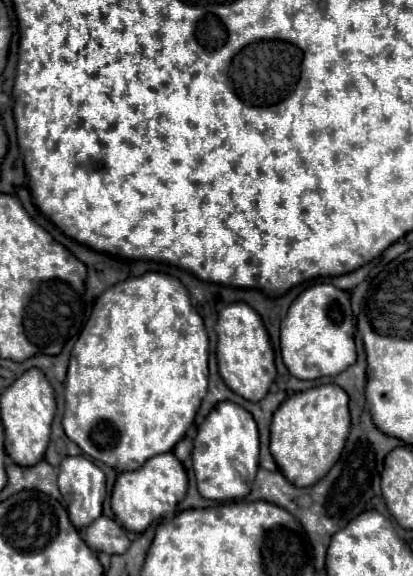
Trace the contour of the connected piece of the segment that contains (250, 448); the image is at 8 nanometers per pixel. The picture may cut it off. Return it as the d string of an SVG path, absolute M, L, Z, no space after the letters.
M218 402L194 438L194 472L198 492L210 500L236 500L248 496L258 472L258 428L250 412L234 402Z

